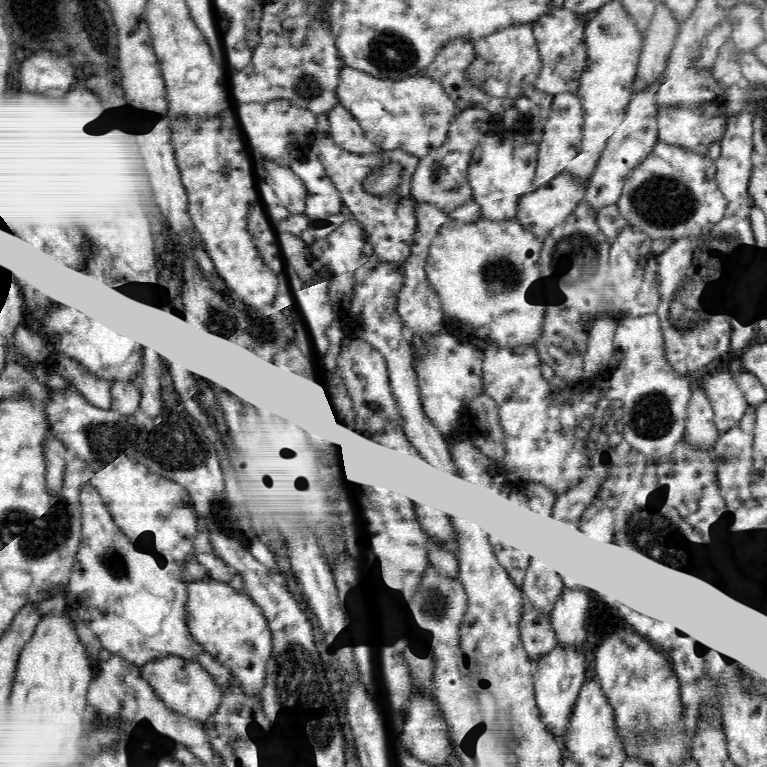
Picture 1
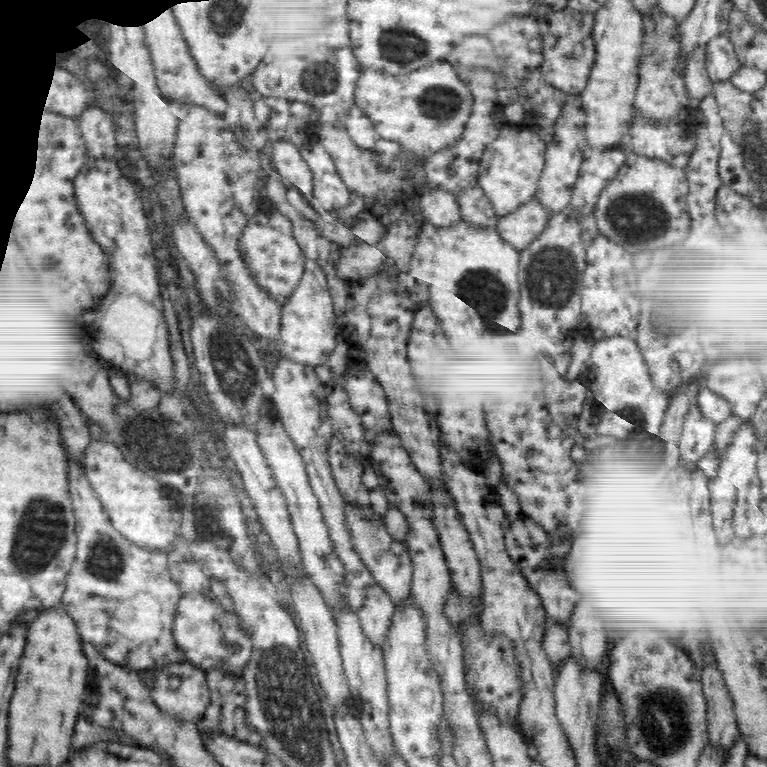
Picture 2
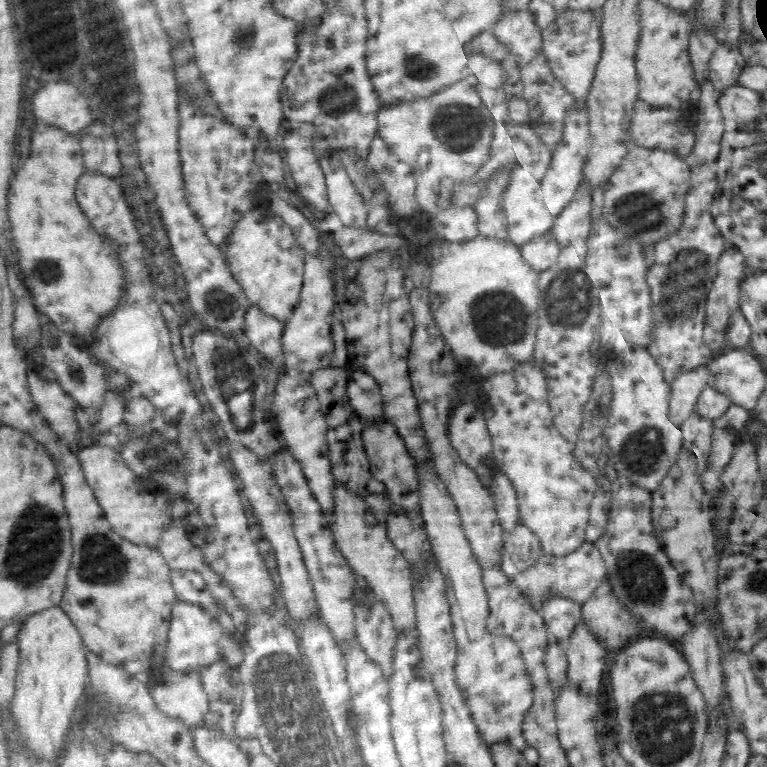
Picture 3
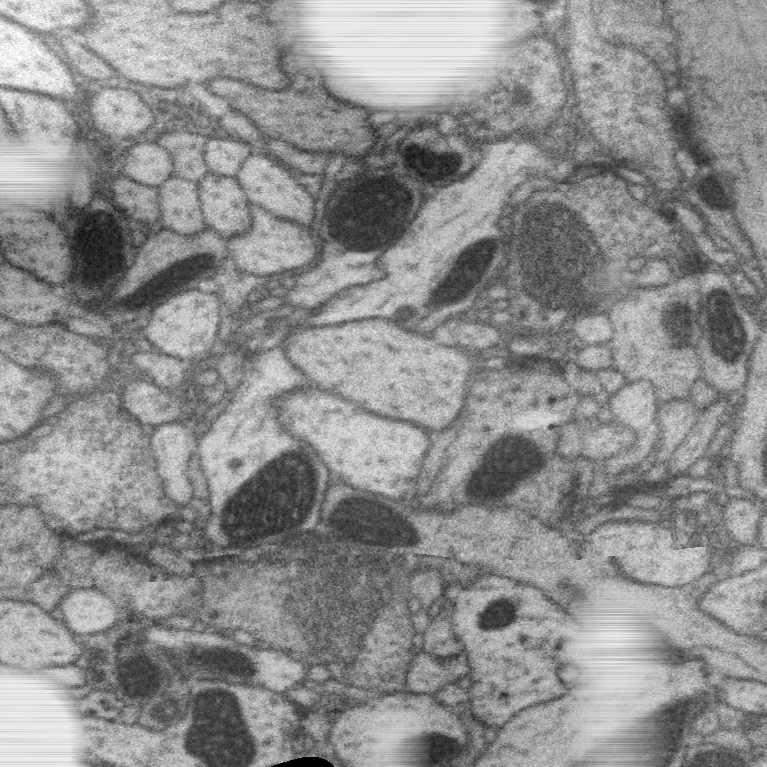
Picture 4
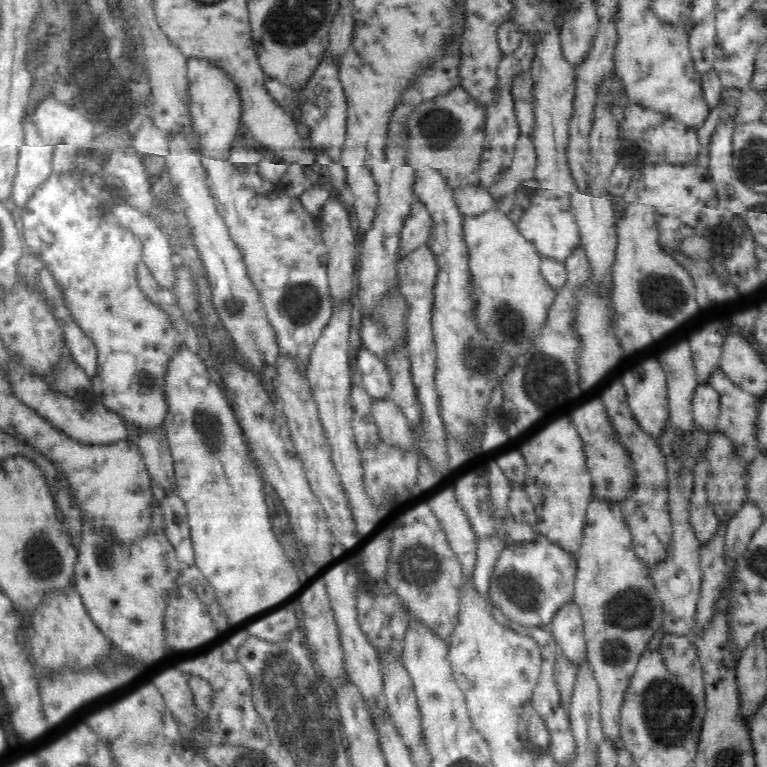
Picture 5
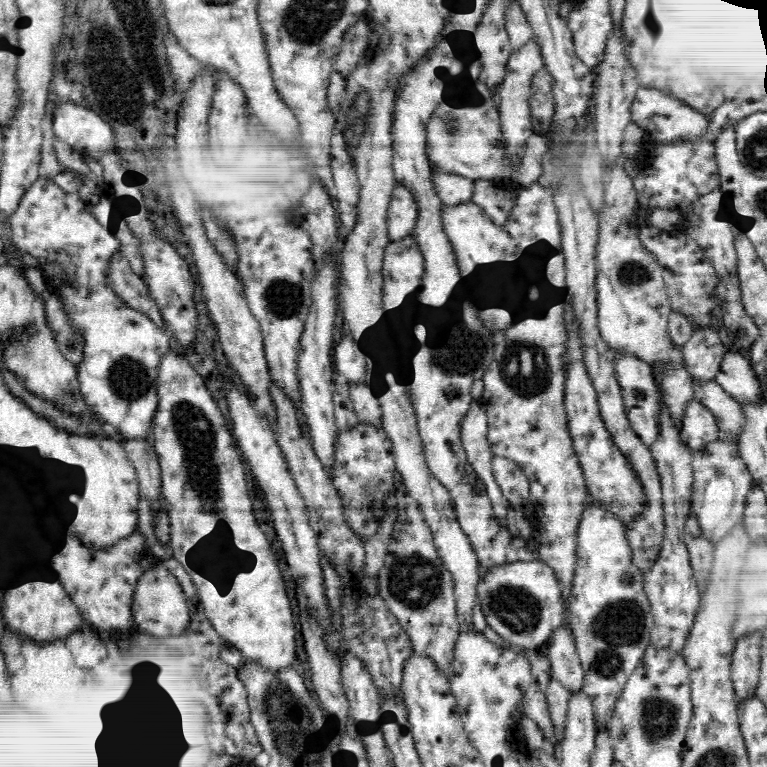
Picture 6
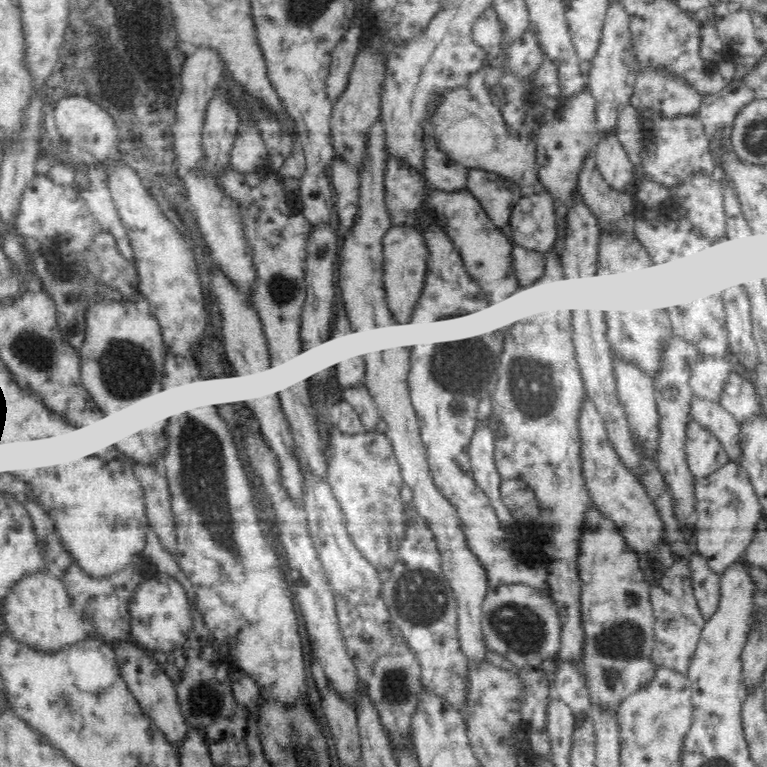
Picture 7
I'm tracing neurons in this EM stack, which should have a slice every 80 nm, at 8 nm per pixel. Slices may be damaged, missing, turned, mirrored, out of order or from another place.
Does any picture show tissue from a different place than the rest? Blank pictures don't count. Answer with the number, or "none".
4

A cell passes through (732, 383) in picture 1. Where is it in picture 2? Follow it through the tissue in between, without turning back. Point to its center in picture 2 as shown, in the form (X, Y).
(698, 436)

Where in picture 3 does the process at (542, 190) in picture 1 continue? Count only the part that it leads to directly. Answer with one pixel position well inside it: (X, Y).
(541, 255)

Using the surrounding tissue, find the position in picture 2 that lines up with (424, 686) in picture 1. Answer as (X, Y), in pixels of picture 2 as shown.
(448, 678)

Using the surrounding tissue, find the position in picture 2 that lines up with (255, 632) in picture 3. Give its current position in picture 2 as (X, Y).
(257, 627)

